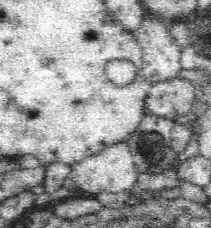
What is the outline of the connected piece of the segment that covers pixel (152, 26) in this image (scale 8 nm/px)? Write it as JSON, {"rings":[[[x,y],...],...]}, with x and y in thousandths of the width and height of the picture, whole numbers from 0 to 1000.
{"rings":[[[687,75],[673,101],[621,136],[673,219],[673,285],[649,311],[659,346],[682,342],[735,368],[839,338],[853,320],[863,206],[834,189],[801,127],[796,96],[758,79]]]}

